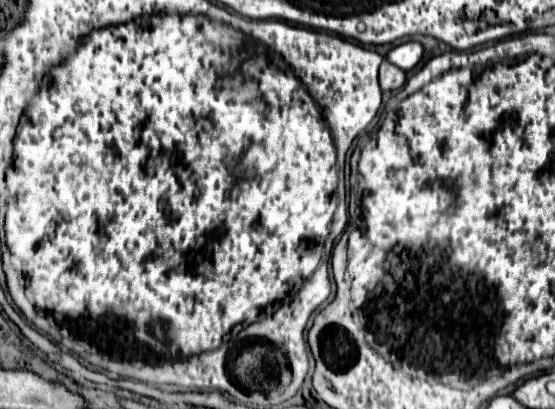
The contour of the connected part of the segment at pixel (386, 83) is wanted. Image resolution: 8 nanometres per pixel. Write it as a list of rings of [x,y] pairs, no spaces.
[[[383,60],[379,68],[379,82],[383,90],[399,90],[405,84],[405,72],[395,64]]]

